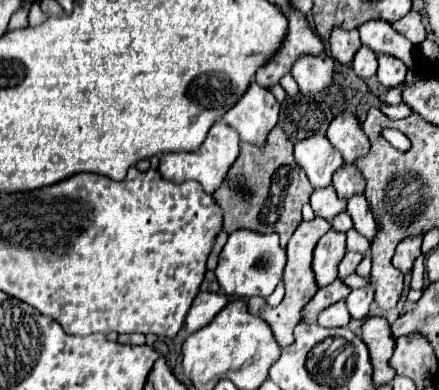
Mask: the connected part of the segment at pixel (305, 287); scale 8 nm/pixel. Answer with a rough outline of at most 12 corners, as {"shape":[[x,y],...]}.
{"shape":[[323,218],[301,220],[287,244],[285,298],[271,308],[247,300],[281,348],[317,292],[313,250],[329,230]]}

